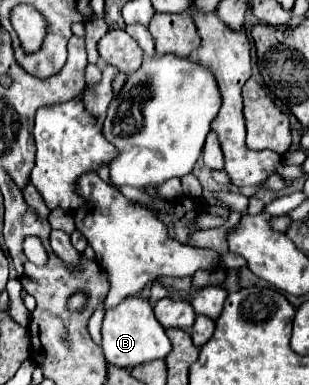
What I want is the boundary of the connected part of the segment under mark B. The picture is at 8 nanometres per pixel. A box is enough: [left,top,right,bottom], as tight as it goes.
[101,295,171,369]

